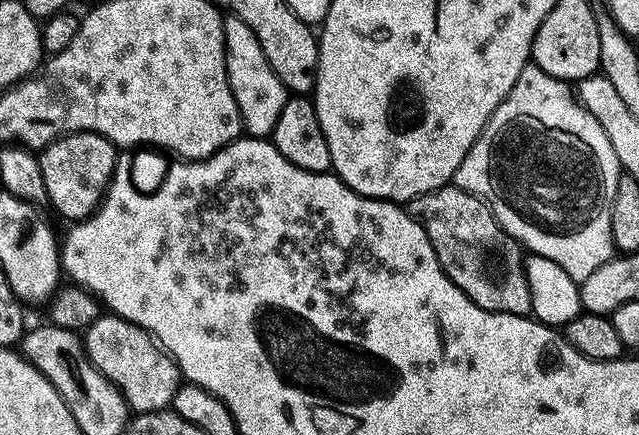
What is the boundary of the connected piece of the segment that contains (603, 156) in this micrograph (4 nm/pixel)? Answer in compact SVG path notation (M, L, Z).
M535 66L524 68L522 78L518 78L514 90L510 90L506 102L502 102L502 106L498 106L498 110L492 115L483 134L478 138L478 142L470 150L466 162L462 162L454 184L455 187L461 188L464 192L469 192L471 196L477 196L483 200L490 211L496 215L504 231L509 232L516 239L516 243L527 249L531 255L550 258L550 262L558 262L558 266L562 266L562 270L566 270L566 274L570 274L570 278L574 278L577 282L583 282L600 267L610 263L617 255L616 243L612 237L612 208L616 204L616 191L620 185L622 169L619 158L616 157L611 146L610 138L607 137L606 130L584 108L580 100L574 95L573 89L571 92L568 88L571 87L565 81L556 80L540 68Z

